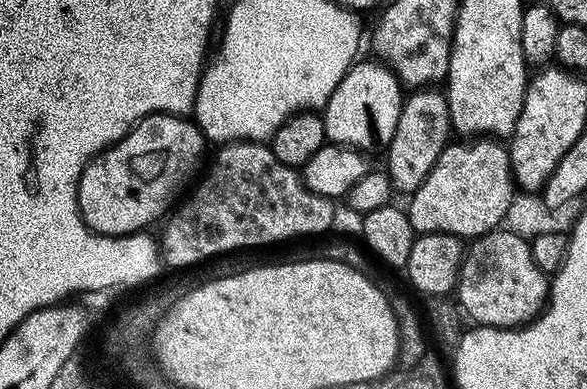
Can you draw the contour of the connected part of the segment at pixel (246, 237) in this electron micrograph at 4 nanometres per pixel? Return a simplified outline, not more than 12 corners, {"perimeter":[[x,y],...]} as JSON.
{"perimeter":[[260,141],[222,144],[168,214],[181,269],[317,239],[337,217]]}

